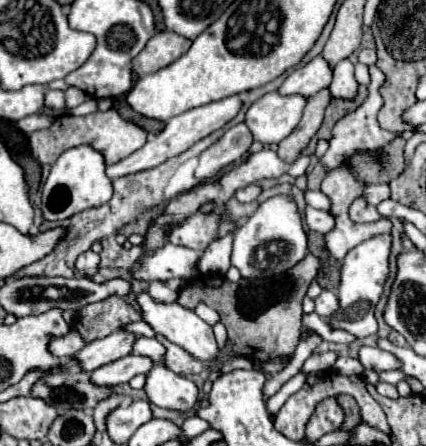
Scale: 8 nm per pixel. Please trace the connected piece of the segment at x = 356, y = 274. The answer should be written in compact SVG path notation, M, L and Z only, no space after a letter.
M385 233L385 235L377 235L373 239L363 241L361 245L353 247L345 255L345 259L341 263L341 281L337 287L341 311L337 309L337 313L327 317L327 323L331 325L331 329L343 329L343 331L355 335L357 339L377 333L377 321L373 317L373 309L375 309L375 305L383 293L383 285L387 281L389 251L391 251L391 235Z

